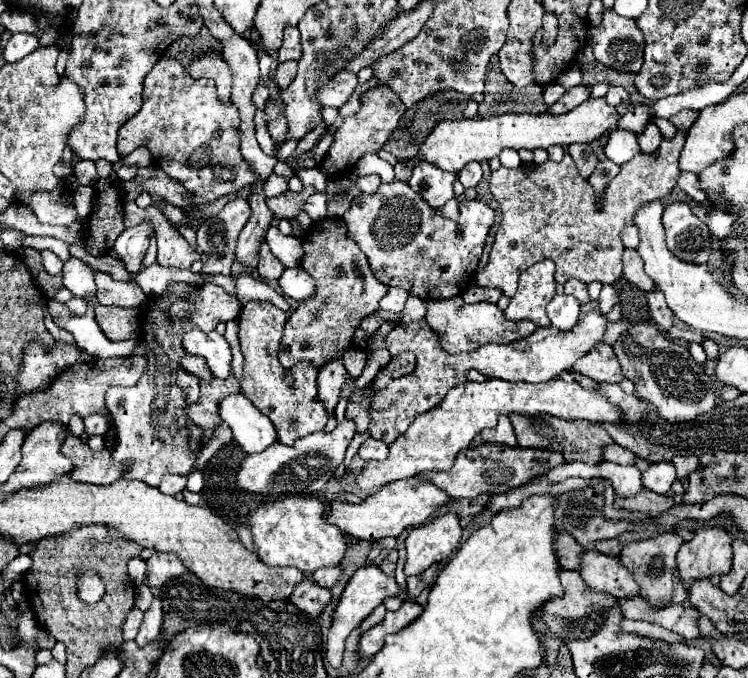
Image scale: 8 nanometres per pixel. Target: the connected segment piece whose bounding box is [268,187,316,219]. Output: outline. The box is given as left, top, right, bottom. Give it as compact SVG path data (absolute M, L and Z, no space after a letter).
M304 187L300 193L282 193L282 195L276 195L272 199L268 199L268 207L272 209L274 217L278 219L288 219L288 217L296 217L300 211L302 211L302 205L306 203L306 199L316 193L314 187Z

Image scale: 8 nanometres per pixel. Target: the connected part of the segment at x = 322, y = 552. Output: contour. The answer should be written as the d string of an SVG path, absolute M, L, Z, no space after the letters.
M292 495L266 501L266 505L252 511L248 523L258 547L258 557L270 567L296 567L302 573L310 573L312 569L338 565L348 549L344 533L326 523L324 503L316 497Z

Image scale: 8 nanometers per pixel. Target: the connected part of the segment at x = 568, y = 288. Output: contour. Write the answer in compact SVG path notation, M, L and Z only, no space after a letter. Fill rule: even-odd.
M570 279L570 281L564 285L564 293L576 297L582 305L584 305L584 303L590 303L588 287L586 287L586 283L582 283L582 281L578 281L578 279Z

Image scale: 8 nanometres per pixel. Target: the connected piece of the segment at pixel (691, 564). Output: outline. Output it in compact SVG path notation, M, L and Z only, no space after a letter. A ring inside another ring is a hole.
M702 527L694 539L684 543L676 557L678 575L686 589L692 581L710 579L712 575L726 575L732 569L732 539L720 527Z

